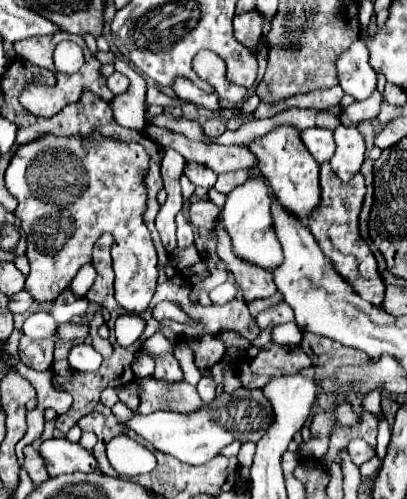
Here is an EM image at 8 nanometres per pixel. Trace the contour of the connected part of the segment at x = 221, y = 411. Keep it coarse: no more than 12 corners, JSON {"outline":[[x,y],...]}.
{"outline":[[262,390],[222,392],[190,416],[134,412],[124,426],[204,464],[270,426]]}

